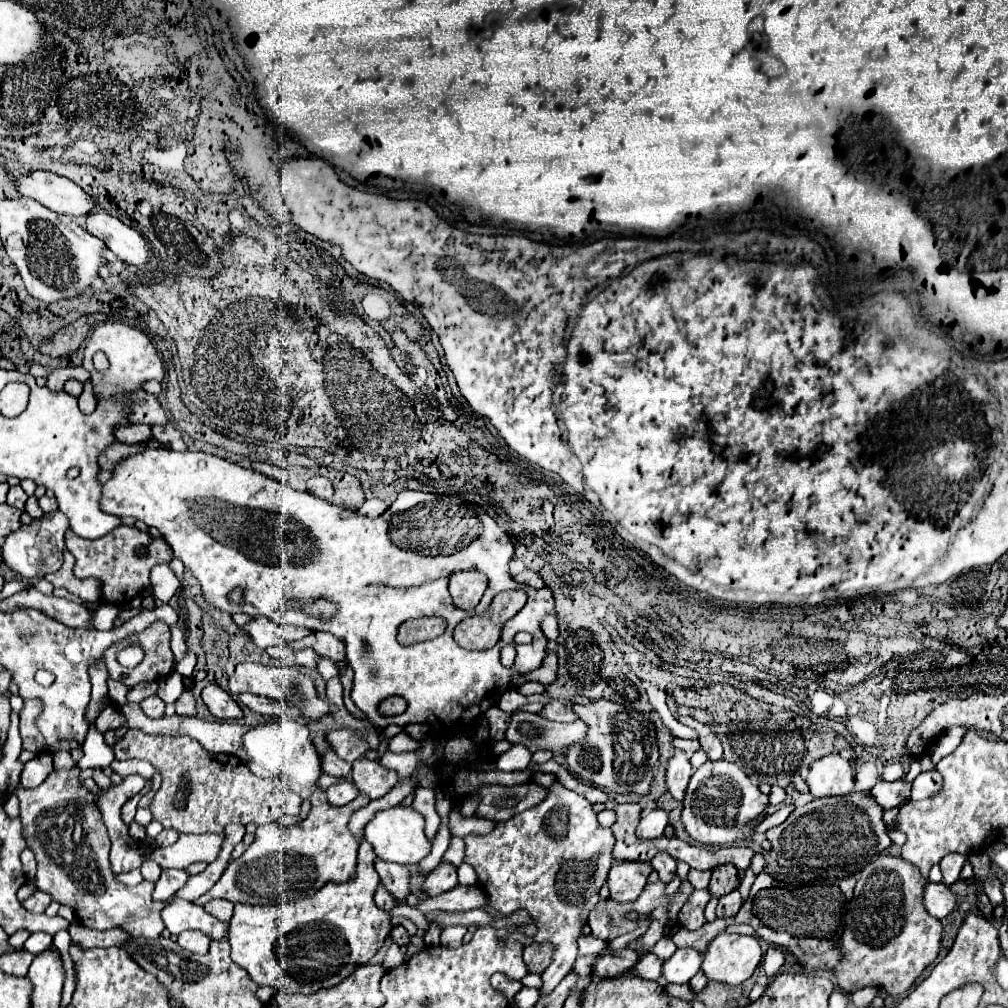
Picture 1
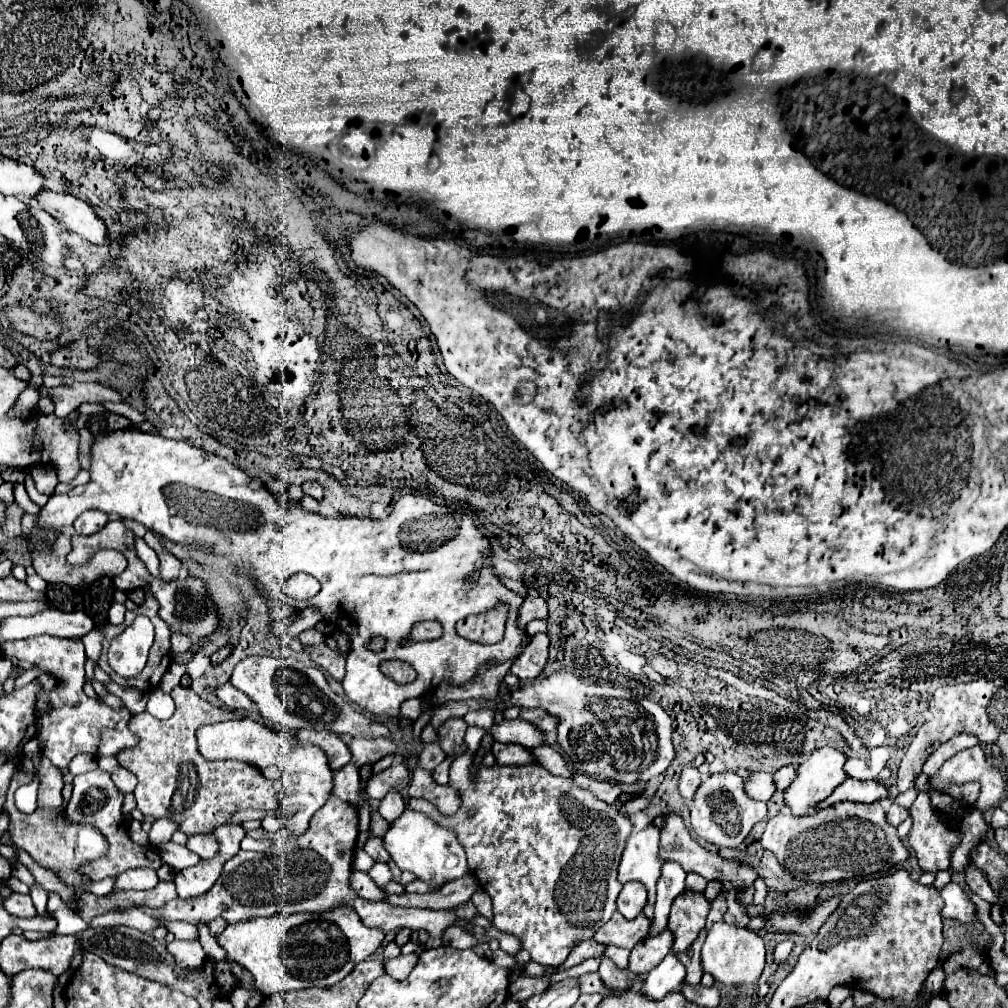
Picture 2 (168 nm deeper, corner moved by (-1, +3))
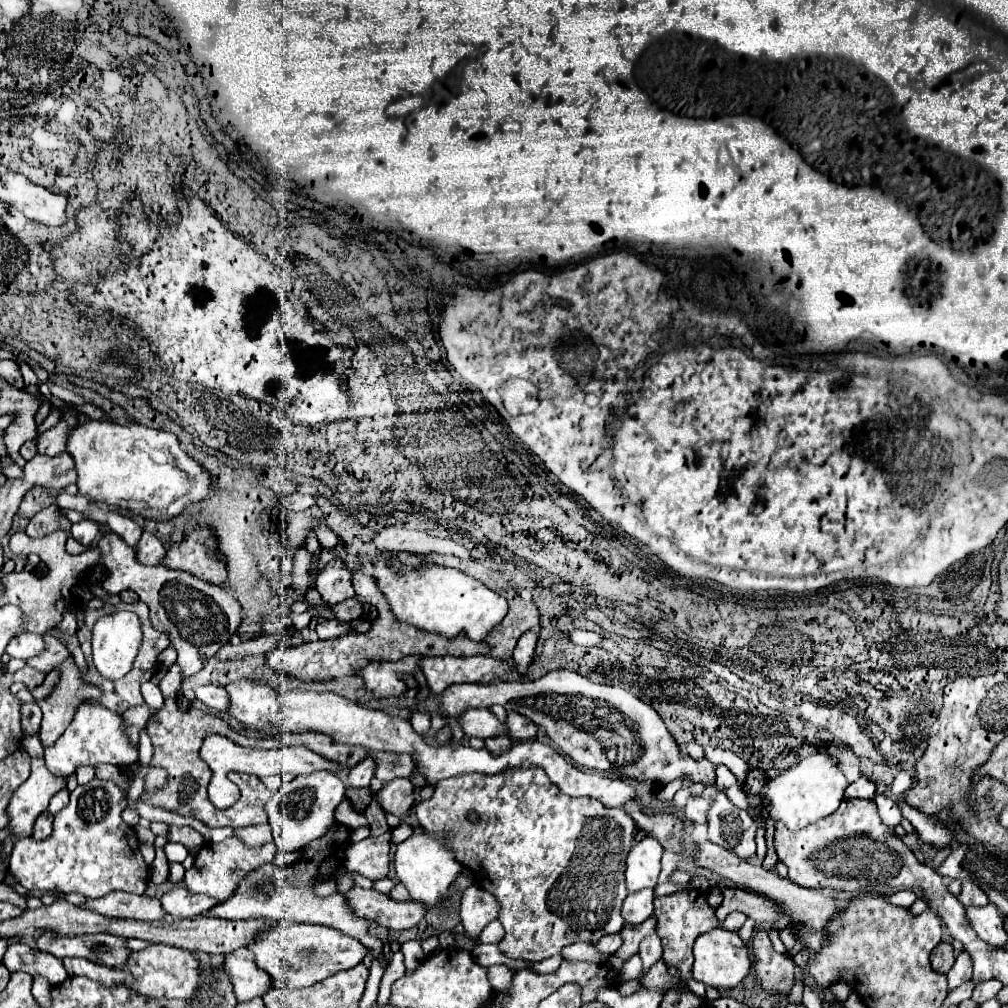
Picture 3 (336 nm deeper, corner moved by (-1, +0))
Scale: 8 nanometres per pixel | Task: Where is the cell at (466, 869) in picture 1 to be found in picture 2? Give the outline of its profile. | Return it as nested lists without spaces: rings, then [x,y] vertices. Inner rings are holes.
[[[405,808],[405,812],[389,824],[387,834],[383,836],[383,846],[401,870],[413,872],[417,878],[429,882],[431,886],[443,886],[445,882],[461,878],[469,872],[465,852],[453,836],[453,832],[437,828],[437,824],[429,820],[429,816],[425,816],[423,812],[415,812],[411,808]]]

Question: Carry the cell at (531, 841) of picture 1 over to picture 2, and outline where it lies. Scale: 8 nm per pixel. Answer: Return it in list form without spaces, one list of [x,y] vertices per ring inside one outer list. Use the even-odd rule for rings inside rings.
[[[479,726],[467,728],[465,744],[469,750],[451,762],[449,786],[457,788],[463,800],[463,806],[455,816],[439,814],[439,810],[425,798],[411,798],[409,808],[425,812],[433,822],[443,828],[451,828],[457,834],[457,840],[465,848],[471,874],[477,876],[479,884],[493,900],[493,926],[521,938],[523,948],[531,954],[531,960],[557,970],[567,960],[571,950],[579,942],[593,938],[593,932],[597,932],[597,928],[601,928],[617,910],[615,900],[623,888],[617,882],[617,864],[621,860],[625,840],[631,832],[631,822],[629,818],[621,816],[615,806],[597,800],[591,792],[579,788],[573,780],[553,776],[537,764],[497,764],[493,768],[479,766],[477,778],[473,782],[469,768],[473,754],[477,752],[477,743],[481,743],[484,735],[485,730]],[[575,854],[577,864],[569,864]]]

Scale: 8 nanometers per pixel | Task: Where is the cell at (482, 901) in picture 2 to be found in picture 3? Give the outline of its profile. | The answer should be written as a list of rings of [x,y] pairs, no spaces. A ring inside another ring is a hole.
[[[499,921],[489,923],[479,935],[479,943],[499,943],[503,939],[503,927]]]

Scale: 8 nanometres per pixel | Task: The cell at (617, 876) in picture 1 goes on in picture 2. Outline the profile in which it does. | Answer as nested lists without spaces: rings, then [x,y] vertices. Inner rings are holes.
[[[627,882],[617,898],[617,910],[625,918],[635,918],[645,906],[645,886],[641,882]]]

